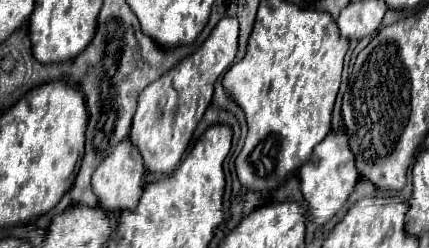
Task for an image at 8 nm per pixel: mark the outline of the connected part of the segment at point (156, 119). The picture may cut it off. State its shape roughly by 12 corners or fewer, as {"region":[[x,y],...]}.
{"region":[[224,17],[196,53],[140,93],[130,137],[172,173],[234,61]]}

